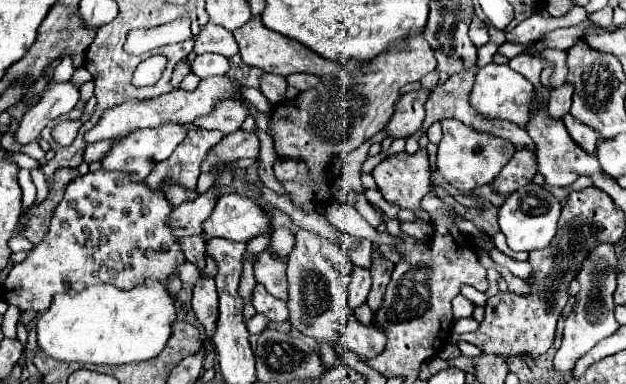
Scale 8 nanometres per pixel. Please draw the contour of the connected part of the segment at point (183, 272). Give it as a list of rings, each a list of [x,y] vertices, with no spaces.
[[[186,262],[177,268],[177,273],[183,283],[194,285],[199,276],[199,271],[196,265]]]

